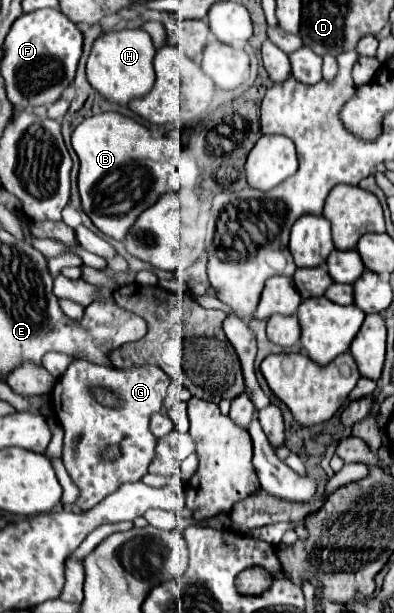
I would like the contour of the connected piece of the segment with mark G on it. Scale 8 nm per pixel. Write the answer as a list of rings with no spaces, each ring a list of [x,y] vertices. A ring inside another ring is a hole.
[[[72,360],[72,364],[68,366],[66,374],[56,382],[56,388],[52,392],[52,410],[58,416],[62,428],[64,428],[64,448],[62,448],[62,460],[66,466],[66,472],[70,474],[72,482],[78,486],[80,494],[76,498],[76,506],[86,512],[92,506],[96,506],[100,500],[104,500],[108,494],[112,494],[114,490],[118,490],[118,486],[126,484],[126,482],[138,482],[142,480],[142,476],[148,472],[148,464],[154,458],[154,448],[156,448],[156,438],[150,432],[150,416],[154,412],[162,410],[162,402],[166,398],[166,390],[168,390],[170,378],[166,372],[162,372],[158,366],[138,366],[132,370],[118,370],[118,368],[102,368],[102,366],[94,366],[86,360]],[[96,388],[104,388],[110,390],[116,398],[118,404],[114,408],[102,406],[96,396],[94,390]],[[112,444],[118,444],[122,448],[122,456],[116,460],[102,460],[102,448],[108,448]]]

